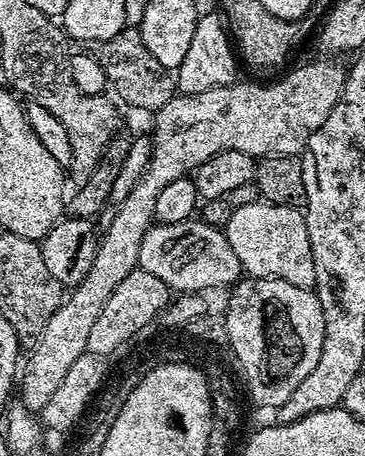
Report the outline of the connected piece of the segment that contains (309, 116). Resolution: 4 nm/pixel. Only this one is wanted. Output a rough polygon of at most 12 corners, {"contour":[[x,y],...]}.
{"contour":[[338,59],[175,95],[142,178],[20,369],[40,411],[138,268],[156,198],[220,151],[293,157],[332,115]]}

